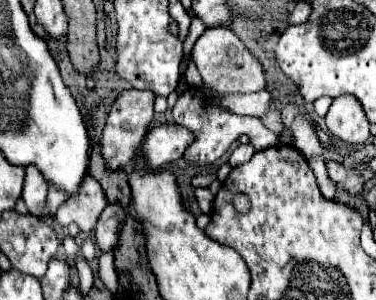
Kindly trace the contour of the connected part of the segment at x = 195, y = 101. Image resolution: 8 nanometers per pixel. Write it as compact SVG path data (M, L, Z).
M190 89L182 97L178 97L172 113L174 113L174 123L176 125L188 127L196 135L196 141L184 153L184 159L188 159L190 163L196 163L196 165L214 163L240 135L248 135L250 143L256 151L264 151L264 149L274 147L278 143L278 135L274 135L270 129L266 129L258 117L240 117L240 115L228 113L228 111L212 105L210 101L206 101L198 93L198 89Z

